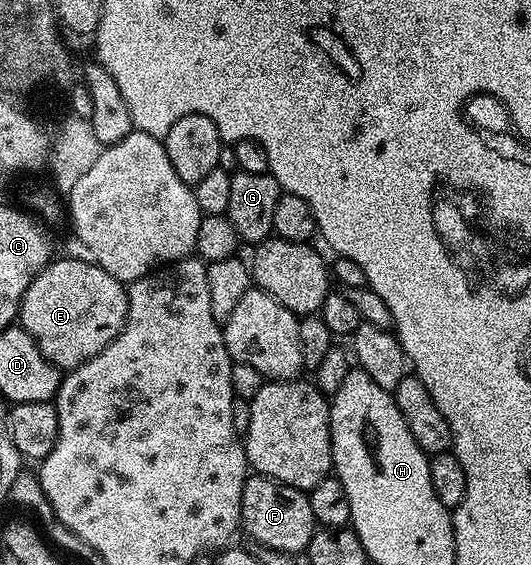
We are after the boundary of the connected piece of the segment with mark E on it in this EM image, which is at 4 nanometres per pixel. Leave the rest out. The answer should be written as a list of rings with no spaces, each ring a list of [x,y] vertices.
[[[53,259],[30,282],[20,297],[19,327],[34,338],[38,350],[61,370],[82,366],[94,358],[124,329],[128,317],[128,293],[116,280],[91,259]]]

